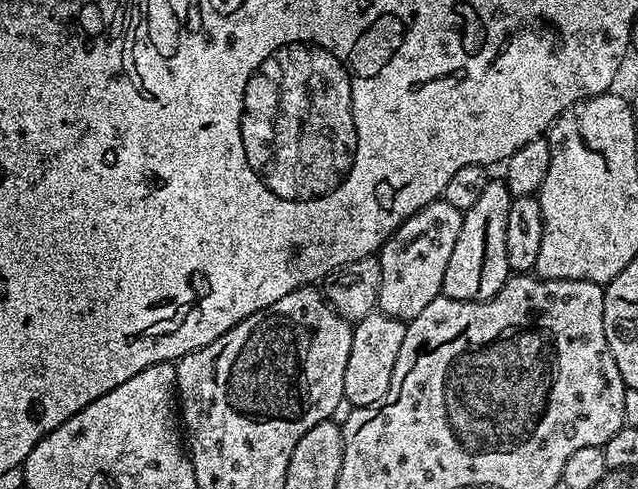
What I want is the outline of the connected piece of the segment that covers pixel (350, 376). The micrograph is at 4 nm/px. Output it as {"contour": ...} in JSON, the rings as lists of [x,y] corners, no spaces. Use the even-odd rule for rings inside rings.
{"contour":[[[378,309],[357,323],[352,324],[351,353],[347,356],[347,370],[343,373],[344,402],[350,408],[375,407],[387,397],[387,389],[391,389],[391,373],[395,373],[395,357],[399,357],[399,348],[403,345],[406,324],[402,320],[386,315]]]}

